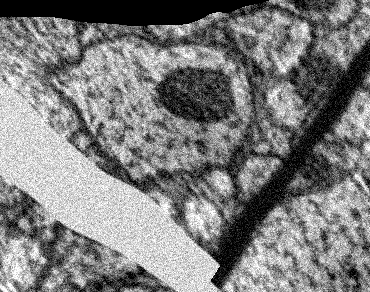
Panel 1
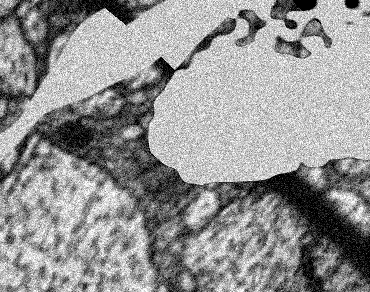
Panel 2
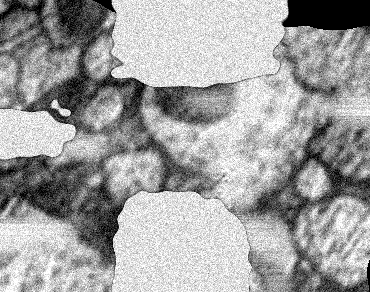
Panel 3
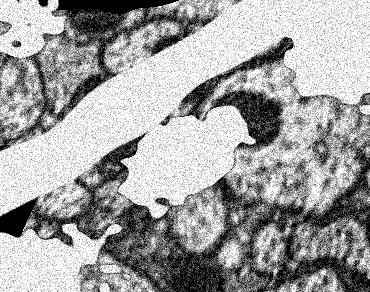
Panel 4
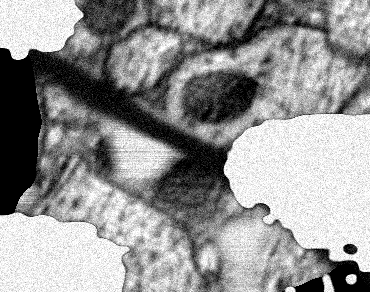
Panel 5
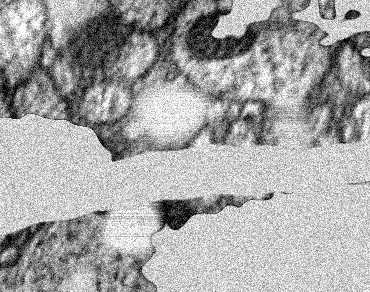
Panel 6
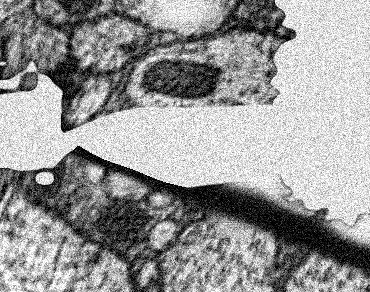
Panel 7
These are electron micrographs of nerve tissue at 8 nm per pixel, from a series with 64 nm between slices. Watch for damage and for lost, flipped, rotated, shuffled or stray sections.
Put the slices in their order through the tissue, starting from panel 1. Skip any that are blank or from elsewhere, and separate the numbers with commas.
1, 5, 6, 7, 2, 3, 4

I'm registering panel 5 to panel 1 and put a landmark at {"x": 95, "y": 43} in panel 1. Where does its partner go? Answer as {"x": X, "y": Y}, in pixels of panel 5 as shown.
{"x": 310, "y": 26}

